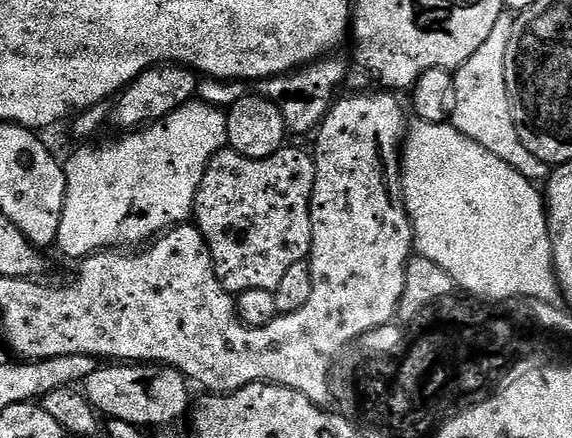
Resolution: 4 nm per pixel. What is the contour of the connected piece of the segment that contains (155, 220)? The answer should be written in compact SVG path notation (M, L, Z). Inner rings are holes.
M192 100L187 105L177 108L169 116L165 116L159 122L154 122L152 126L142 127L134 132L124 133L119 136L116 142L111 142L108 146L99 146L96 150L79 150L71 159L66 159L65 169L67 172L67 195L65 196L65 208L61 212L61 228L55 237L55 246L67 258L82 260L88 254L94 254L100 250L117 250L120 248L139 248L144 244L167 233L173 226L182 226L192 221L195 213L195 197L199 191L201 180L205 176L205 168L209 164L211 157L227 146L227 115L220 107L209 106L206 102Z

